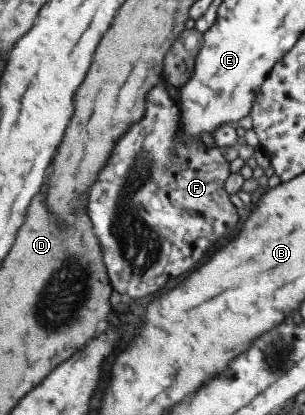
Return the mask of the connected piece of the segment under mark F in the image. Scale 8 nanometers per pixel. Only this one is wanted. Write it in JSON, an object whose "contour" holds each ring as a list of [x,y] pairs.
{"contour":[[[161,84],[149,88],[149,91],[145,94],[144,102],[145,109],[143,110],[141,119],[137,123],[133,123],[133,126],[129,127],[115,141],[105,167],[101,167],[101,171],[97,173],[97,179],[93,181],[93,185],[89,189],[87,211],[85,211],[89,219],[91,219],[93,233],[97,235],[97,241],[99,241],[101,251],[103,251],[103,263],[106,267],[109,285],[112,287],[112,291],[121,294],[123,299],[137,299],[137,297],[145,297],[149,293],[161,291],[171,279],[177,279],[179,275],[183,275],[183,272],[187,273],[191,267],[195,267],[205,257],[205,253],[211,251],[211,247],[225,233],[229,233],[237,225],[237,219],[239,219],[235,213],[235,207],[228,198],[228,193],[224,190],[224,181],[230,172],[228,170],[228,161],[222,156],[220,148],[218,146],[207,147],[203,142],[198,142],[197,140],[184,142],[186,135],[182,132],[182,126],[179,125],[180,111]]]}

